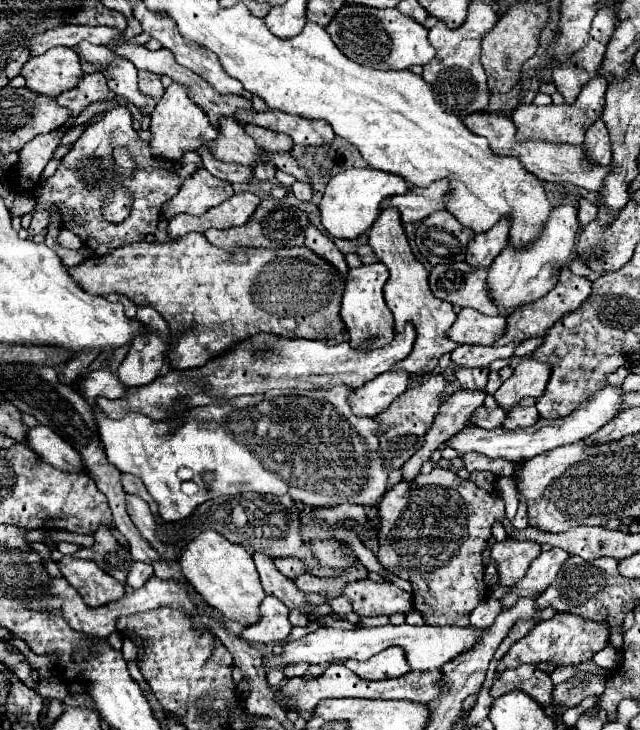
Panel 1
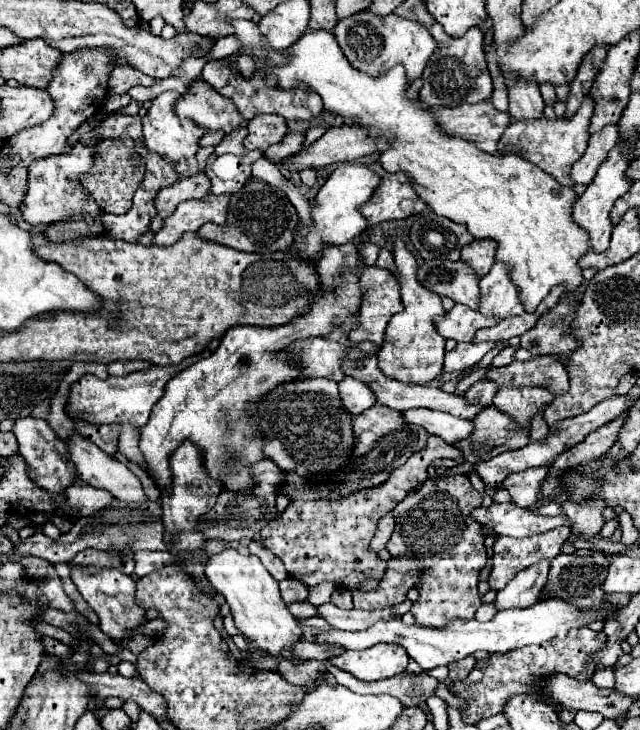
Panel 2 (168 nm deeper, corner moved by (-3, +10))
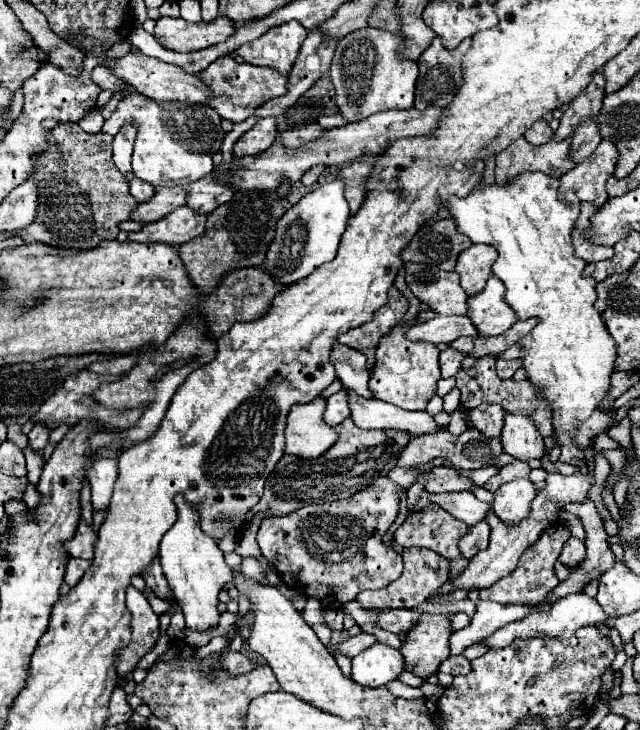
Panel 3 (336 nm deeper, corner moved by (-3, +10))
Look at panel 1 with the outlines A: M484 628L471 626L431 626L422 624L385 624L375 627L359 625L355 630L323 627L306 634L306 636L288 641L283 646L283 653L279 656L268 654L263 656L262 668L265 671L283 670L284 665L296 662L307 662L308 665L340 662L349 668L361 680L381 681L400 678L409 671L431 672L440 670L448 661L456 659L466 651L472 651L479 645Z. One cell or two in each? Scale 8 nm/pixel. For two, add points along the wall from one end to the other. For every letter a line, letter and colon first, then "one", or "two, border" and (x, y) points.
A: two, border (340, 662), (348, 658), (364, 660), (386, 647), (395, 645), (403, 651), (411, 670)

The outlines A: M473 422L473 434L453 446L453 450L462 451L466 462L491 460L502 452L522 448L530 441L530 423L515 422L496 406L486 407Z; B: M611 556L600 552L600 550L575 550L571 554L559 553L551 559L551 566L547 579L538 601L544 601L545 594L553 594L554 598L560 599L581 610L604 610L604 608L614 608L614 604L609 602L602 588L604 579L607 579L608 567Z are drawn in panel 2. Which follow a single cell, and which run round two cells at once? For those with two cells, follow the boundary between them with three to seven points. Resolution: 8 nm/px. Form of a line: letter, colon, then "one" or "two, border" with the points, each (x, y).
A: one
B: one

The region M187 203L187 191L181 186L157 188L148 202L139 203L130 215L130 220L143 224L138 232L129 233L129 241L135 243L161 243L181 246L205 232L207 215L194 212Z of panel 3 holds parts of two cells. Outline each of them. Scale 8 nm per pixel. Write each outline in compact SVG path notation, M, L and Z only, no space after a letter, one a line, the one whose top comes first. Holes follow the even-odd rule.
M181 186L157 188L148 202L139 203L130 215L130 220L143 225L157 222L176 208L186 205L187 191Z
M187 205L176 208L165 218L145 224L138 232L129 233L129 241L135 243L161 243L181 246L205 232L207 215L194 212Z

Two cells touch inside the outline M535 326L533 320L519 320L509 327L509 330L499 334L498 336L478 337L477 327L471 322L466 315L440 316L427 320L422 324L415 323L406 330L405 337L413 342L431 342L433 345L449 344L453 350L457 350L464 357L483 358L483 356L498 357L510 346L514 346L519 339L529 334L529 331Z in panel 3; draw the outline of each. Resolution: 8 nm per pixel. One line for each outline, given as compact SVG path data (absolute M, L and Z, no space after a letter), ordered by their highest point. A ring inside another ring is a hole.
M466 315L440 316L422 324L415 323L406 330L405 337L413 342L431 342L433 345L450 344L461 337L478 337L477 327Z
M519 320L509 327L509 330L498 336L489 337L461 337L451 342L449 346L457 350L464 357L483 358L483 356L498 357L510 346L514 346L519 339L529 334L535 326L533 320Z

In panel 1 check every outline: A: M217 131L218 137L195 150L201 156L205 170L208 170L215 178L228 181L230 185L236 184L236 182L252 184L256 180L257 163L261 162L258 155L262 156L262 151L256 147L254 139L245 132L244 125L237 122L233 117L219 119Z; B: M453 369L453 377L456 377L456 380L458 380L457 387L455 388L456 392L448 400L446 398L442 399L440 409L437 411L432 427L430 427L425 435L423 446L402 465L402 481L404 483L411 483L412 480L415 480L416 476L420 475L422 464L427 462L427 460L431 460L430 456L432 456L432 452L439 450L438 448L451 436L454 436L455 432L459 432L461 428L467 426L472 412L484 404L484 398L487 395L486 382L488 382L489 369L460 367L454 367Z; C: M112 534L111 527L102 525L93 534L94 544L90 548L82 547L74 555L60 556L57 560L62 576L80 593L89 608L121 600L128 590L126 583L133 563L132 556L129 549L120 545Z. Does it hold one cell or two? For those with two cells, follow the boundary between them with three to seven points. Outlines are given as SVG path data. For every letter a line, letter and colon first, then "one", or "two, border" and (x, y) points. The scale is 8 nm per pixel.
A: two, border (207, 144), (207, 148), (216, 158), (223, 161), (247, 164), (255, 168)
B: two, border (457, 387), (469, 391), (485, 391)
C: two, border (72, 556), (90, 559), (104, 572), (112, 575), (125, 585)

